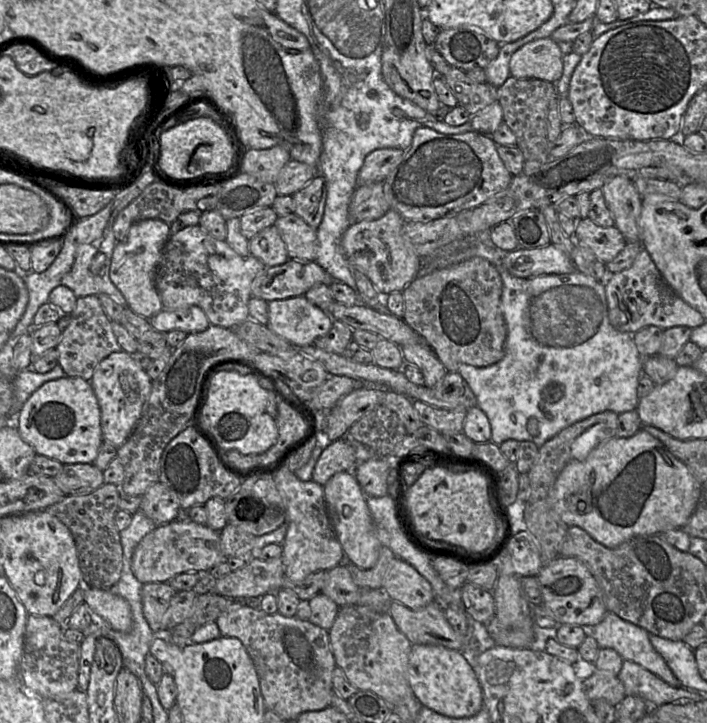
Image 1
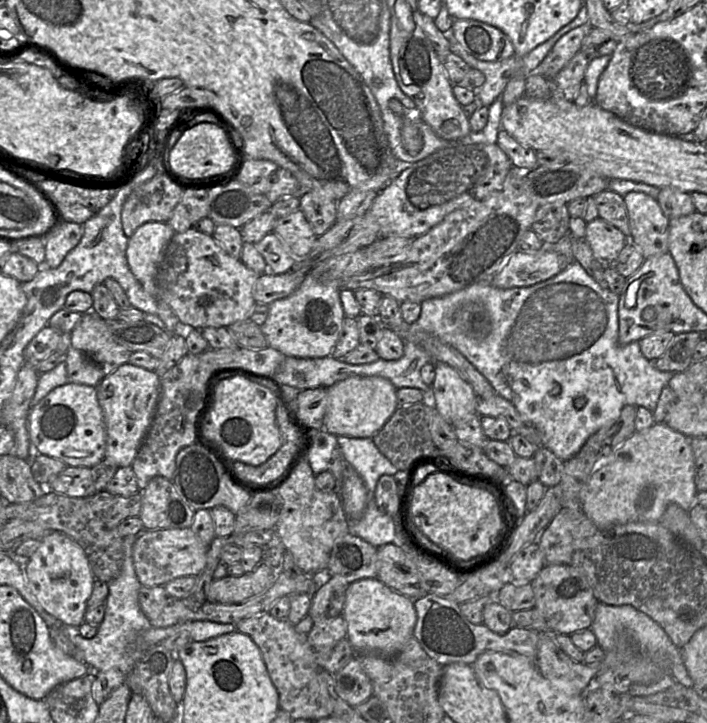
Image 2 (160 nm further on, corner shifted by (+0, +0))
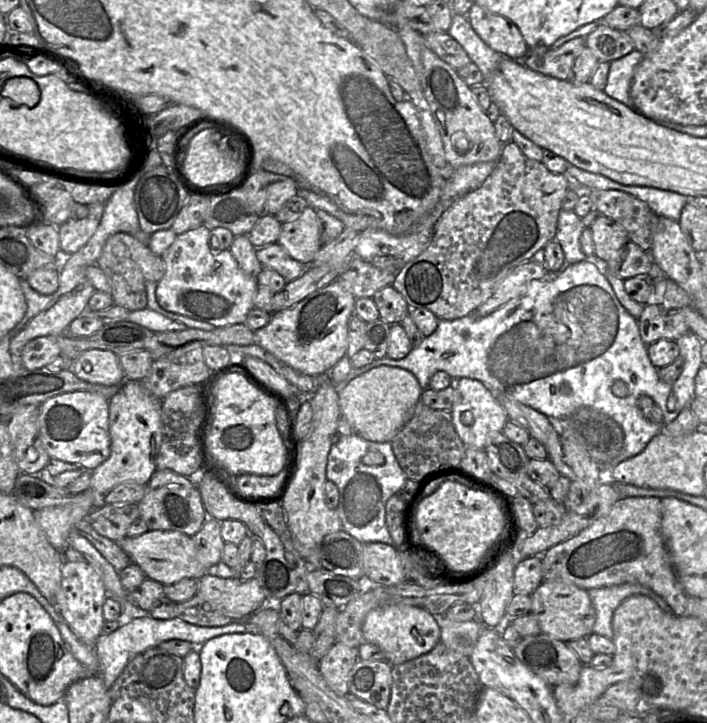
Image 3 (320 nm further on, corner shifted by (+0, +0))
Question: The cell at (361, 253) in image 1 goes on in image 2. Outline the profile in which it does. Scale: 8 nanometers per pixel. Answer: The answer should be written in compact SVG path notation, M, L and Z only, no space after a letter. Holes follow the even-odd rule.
M366 248L327 258L307 273L299 288L289 297L268 305L268 316L260 327L267 345L285 357L323 358L330 356L342 330L345 317L338 283L345 278L372 270Z

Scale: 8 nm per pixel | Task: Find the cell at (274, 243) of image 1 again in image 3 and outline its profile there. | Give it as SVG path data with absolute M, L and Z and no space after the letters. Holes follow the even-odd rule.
M277 243L257 248L256 257L263 267L273 269L280 274L287 283L298 278L307 267L292 259Z

